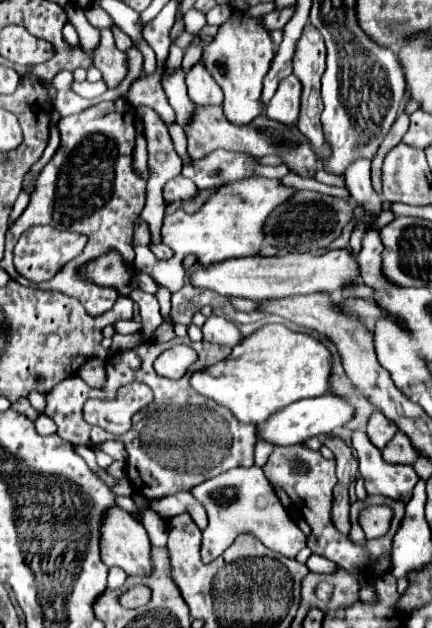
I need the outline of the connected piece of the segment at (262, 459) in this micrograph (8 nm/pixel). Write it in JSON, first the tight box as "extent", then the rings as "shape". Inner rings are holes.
{"extent":[256,439,274,467],"shape":[[[260,439],[260,441],[256,443],[256,465],[258,465],[258,467],[262,467],[262,463],[266,463],[266,459],[268,459],[268,455],[270,455],[272,449],[274,449],[274,445],[270,445],[270,443],[264,441],[264,439]]]}

